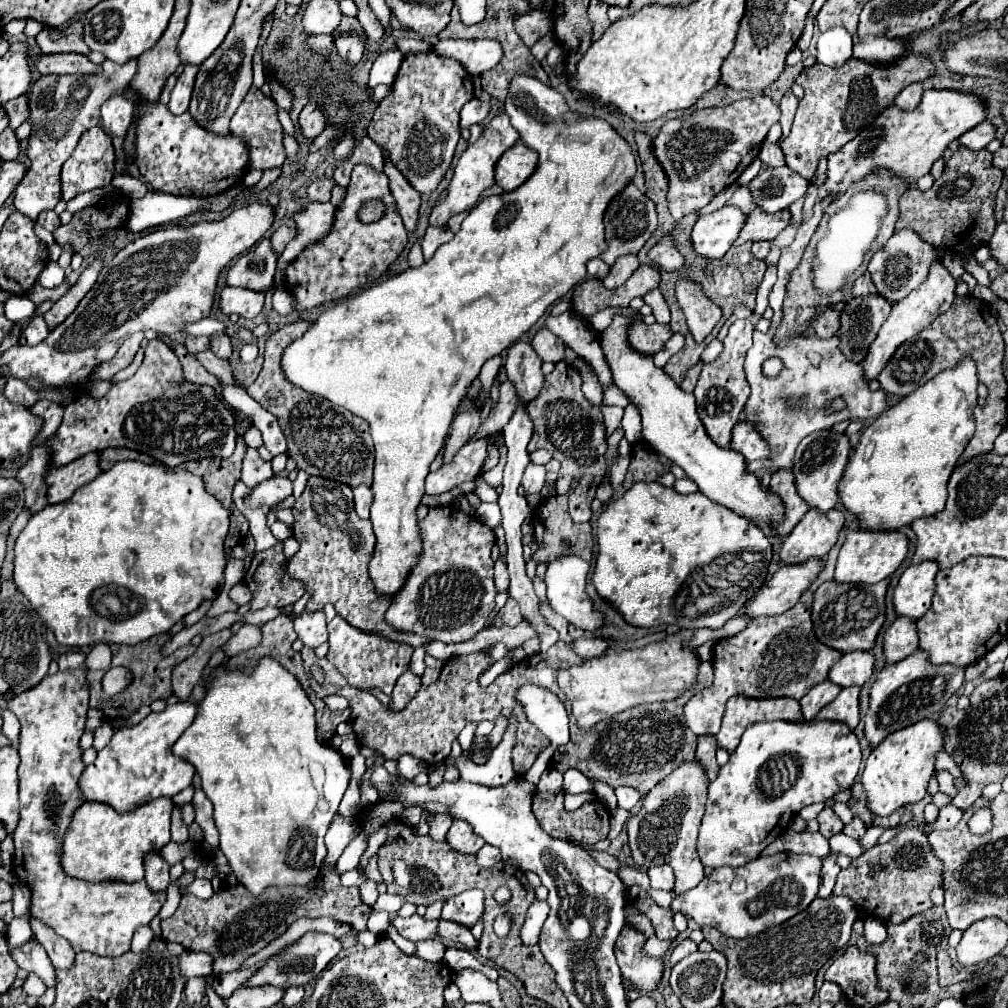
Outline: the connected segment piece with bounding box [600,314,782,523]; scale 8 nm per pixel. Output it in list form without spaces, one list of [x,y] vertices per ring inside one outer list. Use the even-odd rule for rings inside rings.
[[[615,315],[613,321],[600,333],[600,345],[606,357],[606,363],[612,371],[614,385],[628,397],[628,401],[642,415],[642,435],[646,445],[654,447],[654,451],[666,455],[672,463],[680,465],[698,489],[716,503],[726,505],[738,515],[764,521],[778,523],[782,519],[782,503],[780,499],[762,489],[756,475],[746,471],[746,463],[740,453],[732,449],[720,449],[704,431],[704,425],[696,413],[694,395],[680,389],[674,379],[654,365],[652,357],[638,353],[628,341],[628,329],[634,323],[632,317]]]

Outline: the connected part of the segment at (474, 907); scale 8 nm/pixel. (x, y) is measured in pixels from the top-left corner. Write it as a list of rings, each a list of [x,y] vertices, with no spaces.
[[[470,889],[456,897],[450,897],[444,903],[442,919],[474,927],[482,917],[482,913],[484,913],[484,893],[480,889]]]

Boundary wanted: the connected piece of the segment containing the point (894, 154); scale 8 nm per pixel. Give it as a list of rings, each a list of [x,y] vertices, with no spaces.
[[[925,90],[922,101],[913,111],[902,111],[898,105],[886,107],[858,137],[848,141],[838,153],[828,157],[828,169],[824,179],[826,195],[836,201],[850,185],[862,181],[876,169],[886,169],[894,177],[904,179],[908,187],[916,187],[916,181],[930,173],[932,163],[942,157],[944,149],[958,139],[966,129],[976,127],[986,119],[986,109],[976,95],[954,90]]]

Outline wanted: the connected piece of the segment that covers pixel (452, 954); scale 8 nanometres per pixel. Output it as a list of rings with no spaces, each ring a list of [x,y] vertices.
[[[450,947],[450,949],[446,949],[444,963],[446,963],[452,971],[474,969],[474,971],[484,973],[490,981],[496,981],[496,979],[498,979],[498,971],[496,971],[494,967],[486,965],[480,957],[476,957],[476,955],[474,955],[472,951],[468,951],[468,949],[460,949],[460,947]]]

